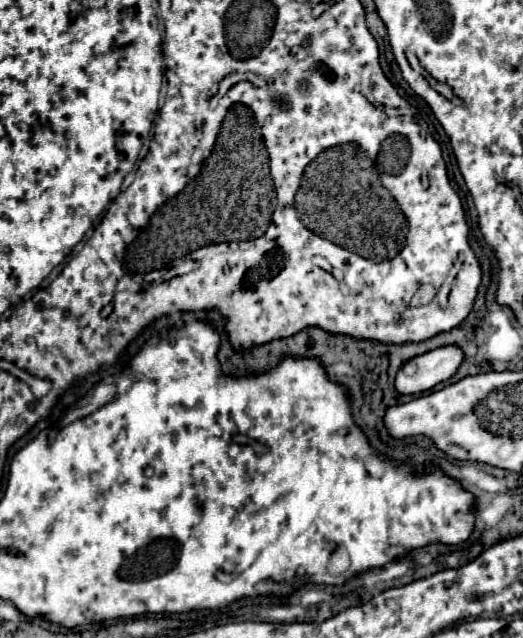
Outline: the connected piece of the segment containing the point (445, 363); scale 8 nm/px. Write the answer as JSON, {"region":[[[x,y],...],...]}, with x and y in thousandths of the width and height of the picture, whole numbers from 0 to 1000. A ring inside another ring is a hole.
{"region":[[[870,541],[839,544],[778,566],[755,591],[755,613],[767,619],[793,619],[828,610],[836,600],[870,588],[885,566],[885,550]]]}

